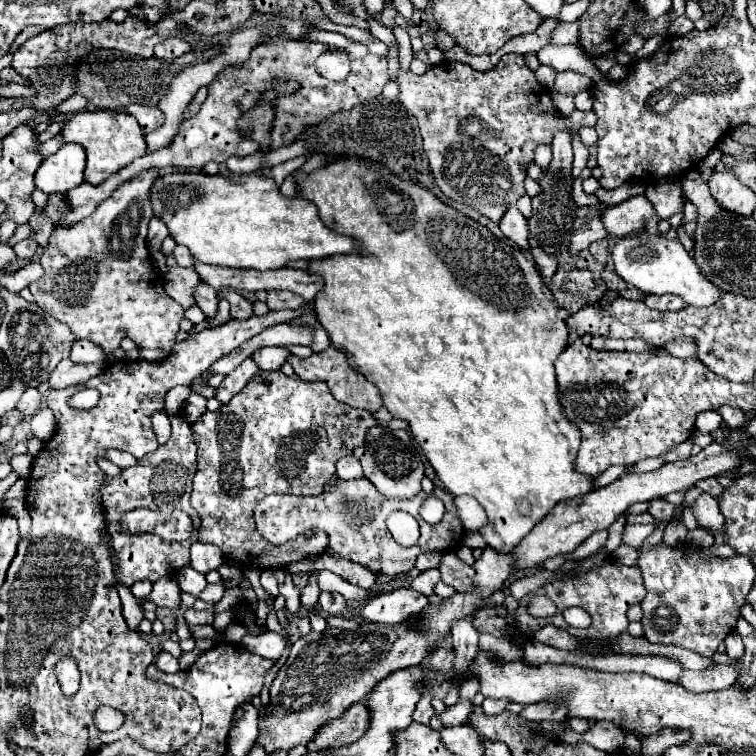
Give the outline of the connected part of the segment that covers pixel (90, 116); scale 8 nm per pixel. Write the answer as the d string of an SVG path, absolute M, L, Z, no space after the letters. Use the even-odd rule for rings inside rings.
M85 110L75 114L63 128L63 142L77 142L87 152L87 168L85 168L85 182L97 186L111 174L119 172L135 158L145 154L145 138L137 120L131 114L115 112L115 110Z

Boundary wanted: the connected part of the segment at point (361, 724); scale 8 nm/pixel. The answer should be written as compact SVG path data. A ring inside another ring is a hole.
M353 704L337 722L329 722L329 726L321 726L317 730L317 738L309 742L309 750L323 750L323 748L339 748L355 742L369 724L369 712L363 704Z

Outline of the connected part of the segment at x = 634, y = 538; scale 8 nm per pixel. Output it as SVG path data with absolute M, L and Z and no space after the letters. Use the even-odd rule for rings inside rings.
M627 524L623 530L623 544L637 550L653 530L655 526L651 524Z

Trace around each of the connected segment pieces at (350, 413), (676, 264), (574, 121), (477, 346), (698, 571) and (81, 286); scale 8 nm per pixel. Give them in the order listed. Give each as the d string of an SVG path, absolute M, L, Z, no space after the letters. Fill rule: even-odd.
M275 370L275 372L261 372L259 376L255 376L237 396L231 398L229 404L223 404L217 412L205 412L195 424L191 424L191 430L193 430L193 436L195 436L195 442L197 442L197 474L193 478L193 492L191 492L191 506L197 510L197 514L201 516L201 528L199 528L199 542L207 542L207 544L215 544L223 550L225 558L227 560L235 560L237 564L241 566L250 566L253 562L253 568L267 568L276 569L283 566L286 568L293 562L299 562L299 560L305 560L305 558L315 558L315 556L321 556L325 552L325 546L328 544L327 535L318 530L313 532L313 529L305 531L300 534L293 542L287 542L287 544L281 544L281 546L273 546L269 544L255 528L255 522L253 522L253 510L257 506L257 502L265 496L271 496L271 494L297 494L297 496L317 496L317 494L323 494L325 488L331 484L331 480L335 478L335 462L341 458L341 456L347 456L351 454L357 446L363 446L365 442L365 434L371 426L381 426L381 422L377 422L375 414L369 412L369 410L357 410L357 408L351 408L351 406L345 406L343 402L337 402L329 390L329 386L325 386L325 382L305 382L301 380L299 376L285 376L281 370Z
M646 230L617 240L611 250L615 272L633 288L645 294L677 294L691 306L711 306L721 298L721 292L697 270L693 258L679 240L653 237Z
M505 54L489 72L477 72L463 62L441 62L441 66L431 66L421 76L399 70L397 80L401 88L399 102L405 104L407 112L419 122L423 150L429 158L429 166L441 192L455 204L471 206L493 222L499 222L503 212L513 206L519 196L525 194L525 170L533 160L533 150L537 144L551 144L553 134L559 128L573 132L581 126L595 126L597 122L591 110L581 112L575 108L571 116L553 112L549 90L535 80L521 54Z
M351 156L349 160L339 158L337 162L331 162L323 170L315 170L311 174L299 174L297 186L301 194L307 200L315 202L315 206L321 210L321 220L325 222L325 226L341 234L351 234L363 246L361 254L347 254L347 256L337 254L325 260L309 262L309 272L317 272L325 280L325 288L315 296L317 322L329 332L333 346L337 346L349 356L349 364L379 388L383 396L383 404L389 408L389 412L395 418L403 418L409 422L413 438L423 448L429 464L437 472L445 490L451 496L469 494L485 508L489 522L479 530L485 542L491 548L499 550L501 554L511 554L513 548L533 530L537 522L541 522L541 518L547 516L547 512L557 502L591 492L597 480L595 476L585 476L575 470L575 458L579 450L579 430L577 426L573 426L573 422L565 418L565 412L561 410L561 402L559 402L559 386L555 380L553 364L557 356L567 348L569 328L567 328L567 322L557 316L559 308L555 304L553 292L545 286L535 264L527 258L527 252L523 248L515 244L507 244L505 240L499 240L479 222L467 218L465 214L453 210L451 206L441 204L429 190L421 188L419 184L411 184L397 178L383 164L363 164L359 156Z
M659 542L649 550L639 550L637 566L643 572L643 580L647 588L647 596L641 602L643 606L641 624L645 628L645 638L657 644L683 646L707 658L711 658L717 652L717 646L735 628L741 604L745 604L745 598L755 580L755 568L753 568L751 558L745 558L745 556L703 558L689 544L669 546L665 542Z
M159 170L137 174L137 178L123 182L101 202L89 218L73 226L57 226L51 232L41 256L45 276L33 282L29 290L43 312L67 324L77 338L91 340L99 346L105 360L97 364L76 364L63 359L49 376L49 388L77 386L101 374L107 366L107 356L123 338L131 338L139 348L163 348L167 352L173 348L185 308L163 290L163 280L157 278L145 246L147 224L153 216L151 186L159 176Z

